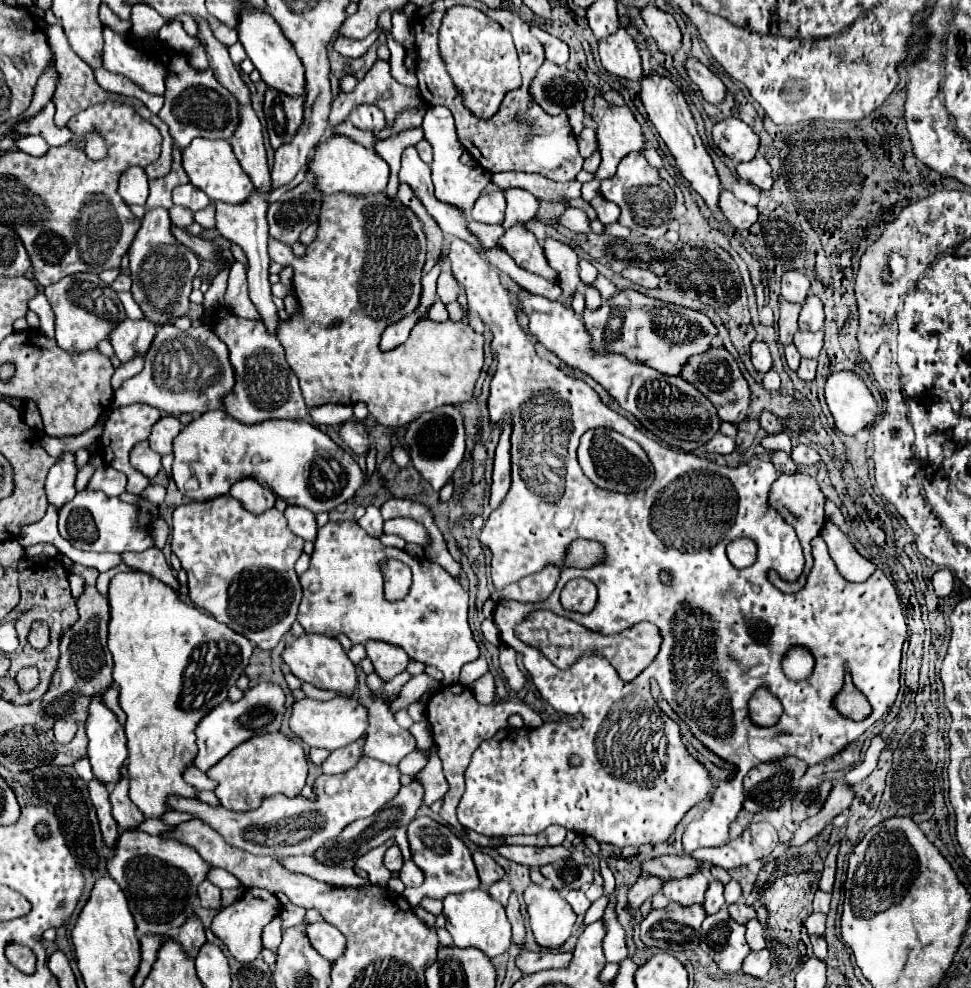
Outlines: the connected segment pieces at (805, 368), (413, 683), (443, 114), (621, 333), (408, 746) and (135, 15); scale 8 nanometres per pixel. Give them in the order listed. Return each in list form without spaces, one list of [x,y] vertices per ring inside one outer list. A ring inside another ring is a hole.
[[[801,358],[801,364],[799,364],[799,378],[803,380],[813,380],[815,378],[815,370],[817,370],[817,360],[813,358]]]
[[[427,674],[411,676],[411,680],[401,688],[401,692],[397,694],[397,698],[389,704],[391,712],[397,714],[401,708],[407,708],[411,702],[419,700],[425,694],[425,690],[429,690],[431,686],[439,686],[431,676],[427,676]]]
[[[431,106],[425,114],[423,120],[423,130],[425,130],[425,138],[431,142],[433,146],[433,184],[435,184],[435,196],[441,202],[449,202],[453,206],[457,206],[459,210],[467,212],[475,200],[479,198],[481,190],[491,182],[489,174],[485,170],[471,170],[471,166],[465,166],[459,158],[463,154],[463,146],[455,134],[455,124],[453,124],[453,116],[449,110],[445,110],[443,106]]]
[[[635,290],[619,292],[595,312],[585,308],[583,322],[587,332],[591,334],[593,348],[597,348],[597,352],[623,354],[627,356],[627,360],[647,364],[659,370],[661,374],[669,374],[669,376],[677,376],[681,372],[681,366],[693,354],[701,354],[709,350],[711,340],[717,336],[717,328],[705,314],[695,312],[691,308],[647,298]],[[655,318],[661,318],[661,328],[663,328],[661,334]]]
[[[359,670],[357,700],[367,706],[369,721],[363,754],[385,764],[399,764],[409,752],[415,750],[413,734],[395,722],[387,704],[373,700],[373,692],[365,684],[365,678],[367,674]]]
[[[135,4],[131,10],[131,24],[133,24],[131,30],[133,32],[151,34],[151,32],[157,32],[165,22],[167,20],[147,4]]]

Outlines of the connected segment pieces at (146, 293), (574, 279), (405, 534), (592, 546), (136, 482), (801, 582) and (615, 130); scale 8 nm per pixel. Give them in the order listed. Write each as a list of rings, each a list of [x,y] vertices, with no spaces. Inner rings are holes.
[[[155,208],[145,214],[143,224],[129,248],[131,252],[131,280],[133,300],[141,306],[143,316],[155,326],[177,320],[189,314],[189,294],[193,288],[193,276],[199,268],[197,256],[171,236],[171,220],[165,208]]]
[[[547,240],[545,242],[545,256],[549,260],[549,266],[557,272],[557,278],[559,278],[559,286],[563,290],[561,294],[561,302],[565,306],[569,306],[577,286],[581,284],[579,280],[579,258],[575,254],[573,248],[569,248],[567,244],[563,242],[557,242],[557,240]]]
[[[397,517],[385,521],[383,533],[387,535],[398,535],[405,542],[415,542],[419,546],[425,546],[427,544],[427,532],[425,532],[425,528],[419,522],[411,520],[411,518]],[[409,536],[411,536],[411,540],[409,540]]]
[[[575,540],[569,546],[569,556],[565,564],[569,566],[579,566],[579,568],[589,568],[597,562],[603,560],[603,546],[593,540]]]
[[[129,404],[129,406],[121,406],[115,408],[111,412],[111,418],[105,422],[103,426],[103,436],[101,436],[101,446],[109,448],[111,446],[111,466],[119,472],[123,472],[127,476],[127,492],[141,496],[141,492],[149,486],[149,478],[145,478],[141,472],[137,472],[131,464],[129,464],[129,452],[131,448],[149,438],[151,426],[161,418],[161,412],[149,404]]]
[[[781,473],[779,478],[775,480],[775,484],[771,486],[771,490],[769,490],[769,504],[771,504],[771,508],[773,508],[777,514],[781,514],[781,518],[783,518],[789,526],[793,526],[793,530],[797,532],[797,538],[799,538],[799,542],[801,542],[801,546],[803,546],[803,550],[805,550],[805,570],[803,570],[803,574],[799,576],[797,582],[787,584],[787,582],[779,580],[779,576],[777,576],[775,580],[771,580],[771,582],[773,582],[775,588],[779,588],[781,592],[799,592],[799,590],[805,586],[805,576],[809,576],[811,566],[813,566],[813,556],[811,556],[811,546],[809,546],[809,542],[811,542],[815,536],[819,536],[819,530],[821,530],[823,524],[825,524],[825,512],[823,512],[825,496],[821,494],[821,490],[819,490],[815,478],[811,478],[809,474],[791,474],[791,476],[787,476],[787,474]]]
[[[595,96],[595,108],[591,112],[593,120],[599,124],[597,128],[597,140],[599,140],[599,152],[601,152],[601,166],[592,182],[586,182],[582,185],[582,198],[590,202],[600,194],[600,182],[603,178],[611,178],[617,170],[617,164],[629,154],[629,152],[643,152],[645,150],[645,136],[641,130],[641,124],[635,120],[633,112],[629,106],[613,106],[609,104],[603,96]]]

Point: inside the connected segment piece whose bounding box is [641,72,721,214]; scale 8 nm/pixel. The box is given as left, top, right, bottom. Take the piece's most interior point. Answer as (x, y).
(667, 109)

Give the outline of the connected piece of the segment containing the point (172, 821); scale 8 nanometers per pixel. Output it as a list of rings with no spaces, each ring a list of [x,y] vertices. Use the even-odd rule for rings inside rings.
[[[169,811],[161,817],[162,822],[173,826],[181,824],[181,822],[186,822],[192,819],[197,819],[197,817],[191,814],[177,812],[177,811]]]

